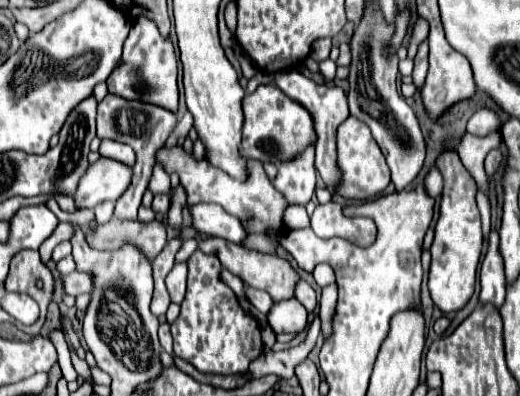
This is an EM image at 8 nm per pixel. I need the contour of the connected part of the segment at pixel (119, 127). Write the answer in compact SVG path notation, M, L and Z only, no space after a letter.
M107 93L107 97L97 105L97 137L127 143L137 153L137 163L133 169L131 185L115 203L115 215L119 219L137 219L137 209L141 205L141 197L143 197L143 193L149 185L151 173L153 173L155 151L157 151L157 147L165 145L175 123L177 123L177 117L173 113L165 111L163 107L151 105L151 103L141 103L141 101L129 101L119 95L113 95L113 93Z

